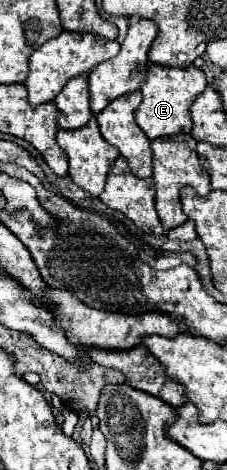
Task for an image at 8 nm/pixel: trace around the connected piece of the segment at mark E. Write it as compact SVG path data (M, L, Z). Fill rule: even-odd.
M159 64L151 66L145 78L145 84L141 86L143 102L135 112L135 120L139 128L151 140L161 136L171 136L171 134L189 134L193 128L189 106L205 90L205 86L207 86L205 74L195 66L189 66L189 68L171 68L171 66L159 66Z

